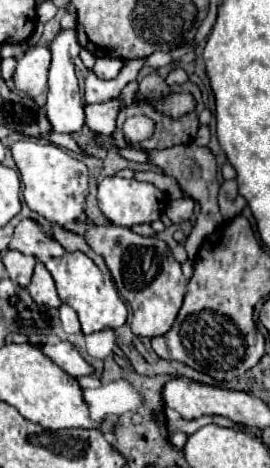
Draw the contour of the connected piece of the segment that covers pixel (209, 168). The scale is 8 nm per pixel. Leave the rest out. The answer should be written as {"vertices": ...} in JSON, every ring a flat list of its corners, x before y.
{"vertices":[[197,144,175,146,175,148,165,148,165,150,147,150,147,154,149,154,149,160,147,160,149,164,161,168,163,174,175,178,179,188,183,190,183,194,187,194,189,198,197,200,199,206,201,206,197,224,195,224,193,232,187,236,187,240,185,240,185,250,189,254,189,260,195,260,195,254,197,254,199,246,203,244,203,240,207,236,211,236,211,232,215,232,215,228,219,228,219,224,223,222,223,218,219,214,219,206,217,206,219,184,217,184,217,162,215,162,215,156,211,154,209,148,199,148]]}

